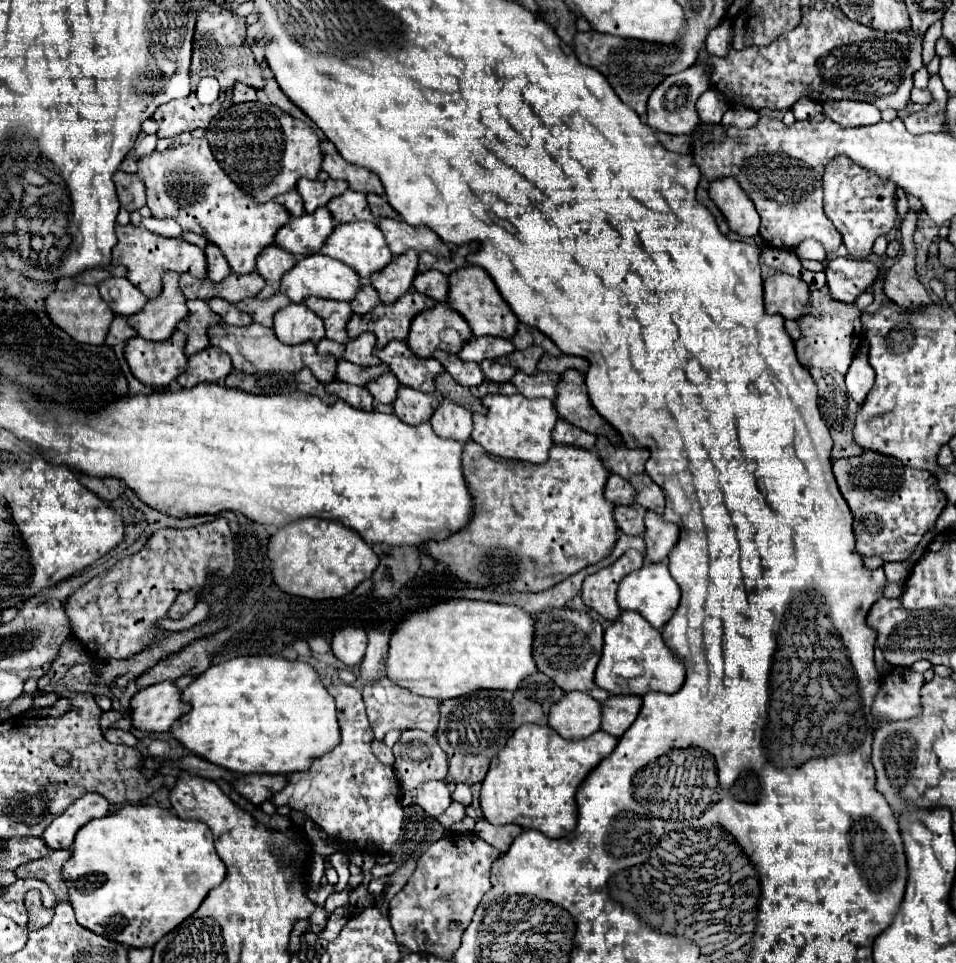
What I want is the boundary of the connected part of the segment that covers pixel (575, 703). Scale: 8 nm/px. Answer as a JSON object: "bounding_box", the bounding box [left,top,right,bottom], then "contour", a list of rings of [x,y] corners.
{"bounding_box":[549,692,601,740],"contour":[[[585,692],[563,694],[563,700],[559,700],[559,704],[555,704],[555,708],[551,708],[549,712],[549,726],[561,732],[561,736],[567,740],[587,738],[601,728],[601,704],[597,700],[591,700],[591,696],[587,696]]]}

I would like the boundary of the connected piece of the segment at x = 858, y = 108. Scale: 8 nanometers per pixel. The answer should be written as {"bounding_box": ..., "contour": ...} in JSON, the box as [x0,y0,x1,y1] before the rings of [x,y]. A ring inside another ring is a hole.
{"bounding_box":[823,100,881,128],"contour":[[[827,100],[823,102],[823,112],[833,118],[833,122],[855,128],[855,126],[871,126],[881,122],[881,112],[867,104],[867,102],[855,102],[855,100]]]}

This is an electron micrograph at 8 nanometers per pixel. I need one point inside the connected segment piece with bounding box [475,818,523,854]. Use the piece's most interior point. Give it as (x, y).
(501, 837)

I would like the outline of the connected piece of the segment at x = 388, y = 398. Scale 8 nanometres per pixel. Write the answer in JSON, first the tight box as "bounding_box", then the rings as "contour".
{"bounding_box":[365,372,399,404],"contour":[[[385,372],[383,376],[377,376],[375,380],[369,380],[365,386],[371,396],[383,404],[393,404],[393,400],[397,398],[397,390],[399,390],[399,380],[395,380],[393,372]]]}

